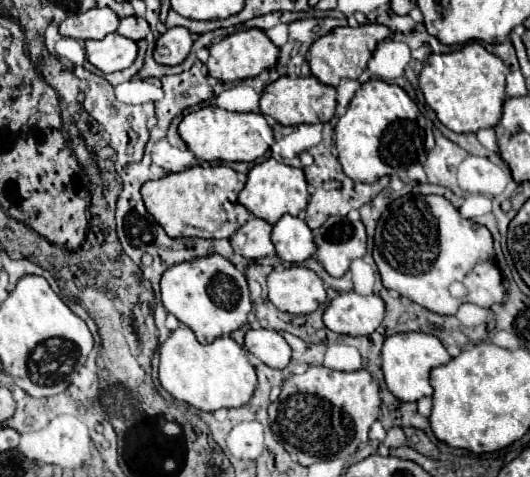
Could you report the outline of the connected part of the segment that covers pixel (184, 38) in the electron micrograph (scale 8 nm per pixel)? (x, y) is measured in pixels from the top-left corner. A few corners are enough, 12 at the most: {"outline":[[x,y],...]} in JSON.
{"outline":[[169,28],[155,46],[159,64],[181,64],[193,46],[187,28]]}

